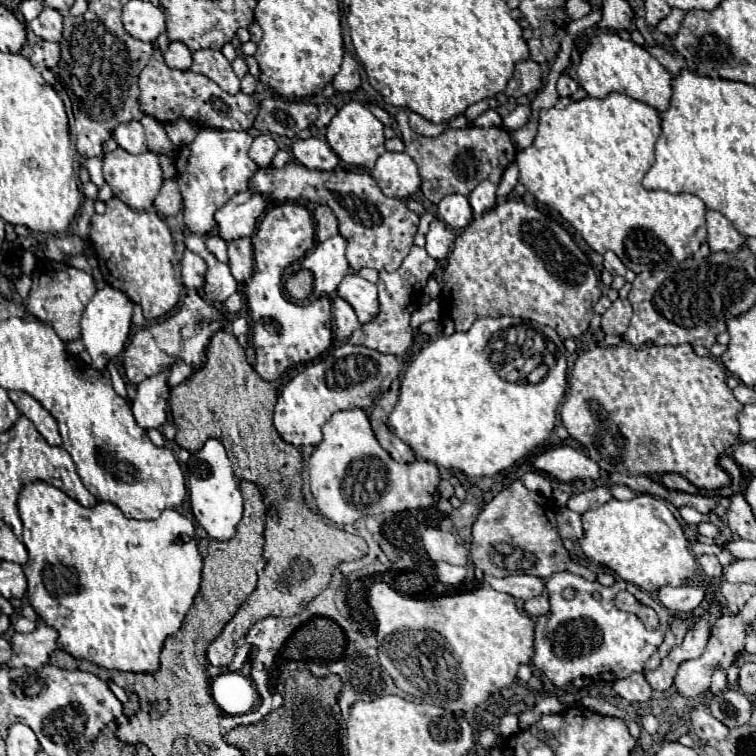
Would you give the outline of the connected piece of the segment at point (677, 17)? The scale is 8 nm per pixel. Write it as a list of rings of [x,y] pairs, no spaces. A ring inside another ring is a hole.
[[[672,9],[670,15],[664,17],[656,27],[658,27],[658,31],[662,31],[662,33],[666,33],[666,35],[674,35],[674,33],[680,29],[682,19],[684,19],[684,11],[680,11],[680,9]]]

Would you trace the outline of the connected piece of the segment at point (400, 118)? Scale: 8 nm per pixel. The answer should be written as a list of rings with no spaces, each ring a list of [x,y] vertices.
[[[406,111],[396,113],[396,121],[402,133],[402,141],[406,145],[406,153],[416,161],[420,177],[422,177],[422,193],[428,201],[440,203],[446,195],[460,193],[468,195],[482,179],[500,183],[504,169],[516,159],[516,143],[510,133],[502,127],[474,127],[468,125],[464,129],[446,129],[438,137],[422,137],[408,127]]]

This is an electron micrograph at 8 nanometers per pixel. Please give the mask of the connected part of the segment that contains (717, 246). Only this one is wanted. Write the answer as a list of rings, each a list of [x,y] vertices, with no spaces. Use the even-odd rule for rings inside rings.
[[[718,211],[706,213],[708,221],[708,245],[712,251],[736,253],[746,243],[746,239],[734,229],[734,225]]]

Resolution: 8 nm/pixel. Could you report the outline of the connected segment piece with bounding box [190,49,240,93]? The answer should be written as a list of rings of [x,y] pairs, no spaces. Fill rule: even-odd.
[[[196,51],[192,55],[192,67],[190,71],[202,73],[210,77],[218,87],[222,87],[226,93],[238,93],[240,91],[240,79],[234,75],[232,65],[226,61],[226,57],[220,51]]]

